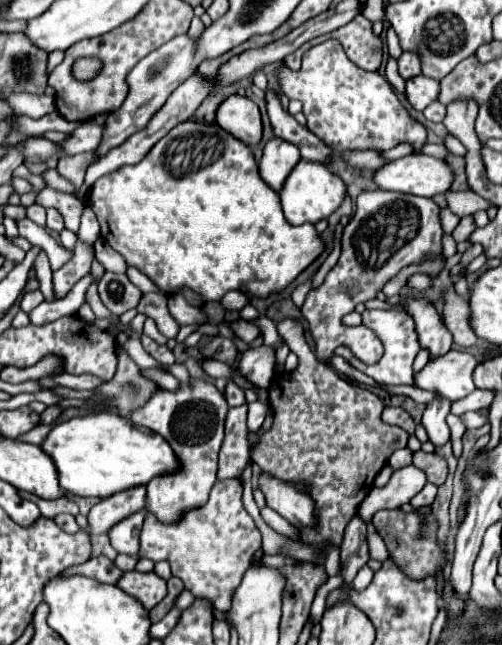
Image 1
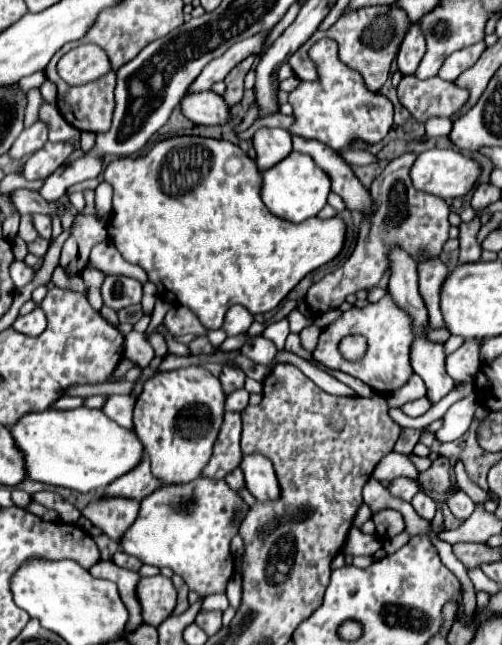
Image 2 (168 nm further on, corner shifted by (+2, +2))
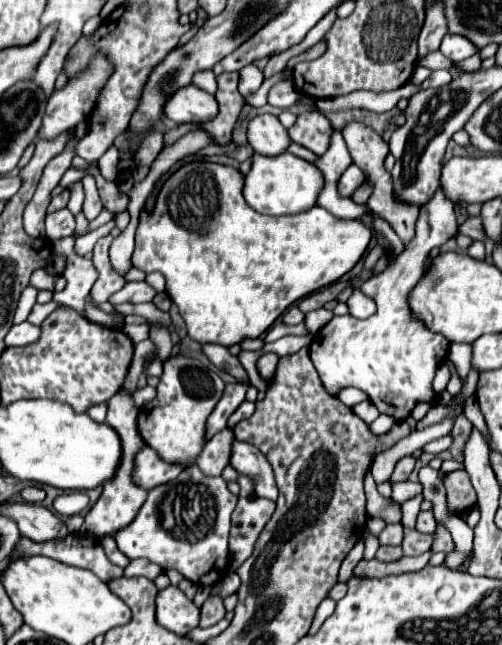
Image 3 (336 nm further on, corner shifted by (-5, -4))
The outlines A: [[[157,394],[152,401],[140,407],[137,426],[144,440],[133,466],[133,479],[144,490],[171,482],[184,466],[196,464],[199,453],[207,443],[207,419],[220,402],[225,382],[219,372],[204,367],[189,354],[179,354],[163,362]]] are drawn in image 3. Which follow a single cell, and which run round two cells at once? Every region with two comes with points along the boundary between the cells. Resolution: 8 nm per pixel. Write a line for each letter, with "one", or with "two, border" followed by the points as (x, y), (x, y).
A: two, border (144, 444), (146, 443), (150, 446), (164, 461), (180, 462), (184, 465)

